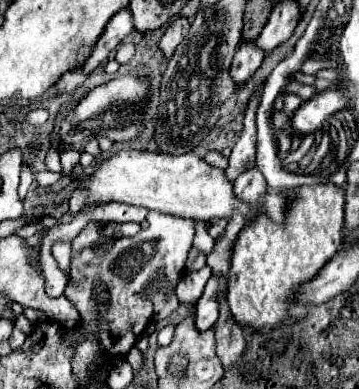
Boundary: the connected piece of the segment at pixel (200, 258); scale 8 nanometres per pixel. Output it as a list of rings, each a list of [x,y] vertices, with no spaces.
[[[192,247],[186,260],[186,270],[199,270],[206,265],[207,255]]]

